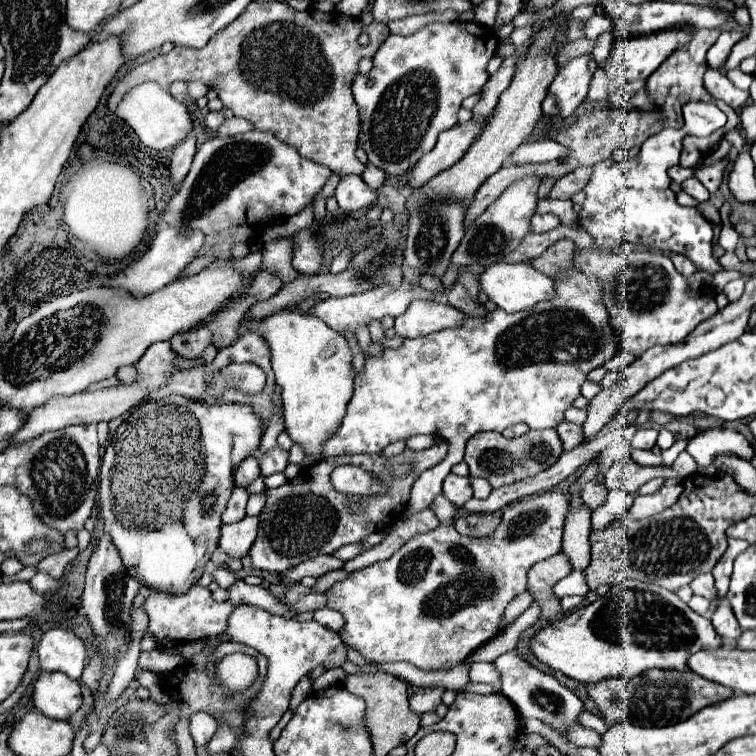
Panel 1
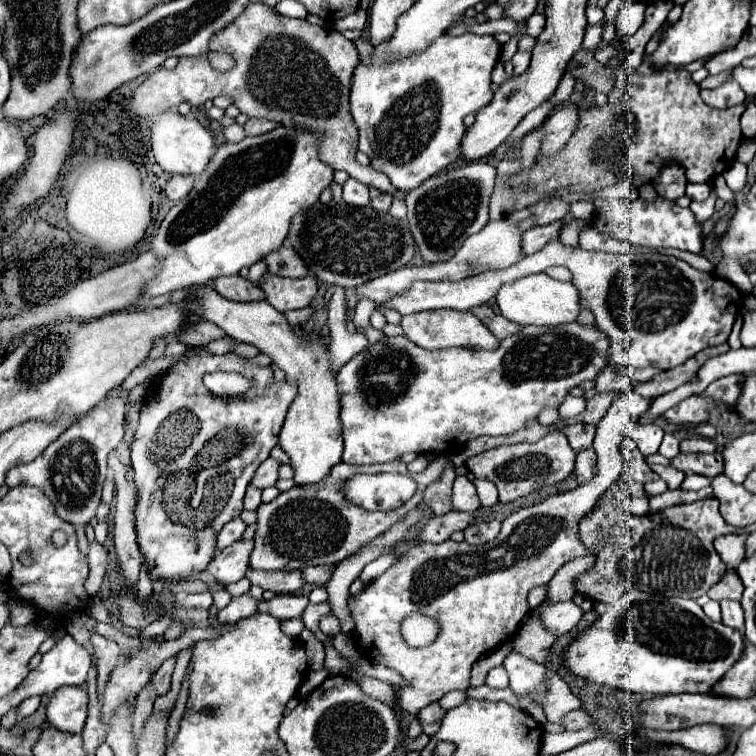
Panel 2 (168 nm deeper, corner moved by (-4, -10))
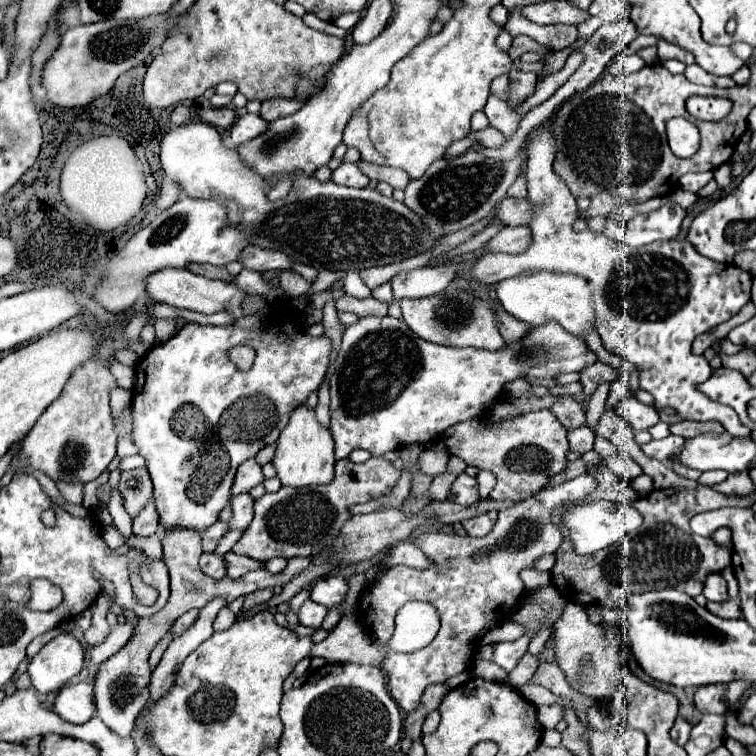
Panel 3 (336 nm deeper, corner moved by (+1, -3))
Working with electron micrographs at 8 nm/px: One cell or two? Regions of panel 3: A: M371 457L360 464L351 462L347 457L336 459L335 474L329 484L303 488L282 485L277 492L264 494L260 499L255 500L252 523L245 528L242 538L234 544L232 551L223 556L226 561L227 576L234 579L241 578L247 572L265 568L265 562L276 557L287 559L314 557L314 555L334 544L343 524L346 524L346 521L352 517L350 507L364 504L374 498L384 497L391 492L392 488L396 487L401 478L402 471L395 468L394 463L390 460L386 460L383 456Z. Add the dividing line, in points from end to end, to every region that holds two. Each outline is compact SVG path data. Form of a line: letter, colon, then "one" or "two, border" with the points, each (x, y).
A: two, border (231, 551), (241, 555), (248, 555), (264, 562)

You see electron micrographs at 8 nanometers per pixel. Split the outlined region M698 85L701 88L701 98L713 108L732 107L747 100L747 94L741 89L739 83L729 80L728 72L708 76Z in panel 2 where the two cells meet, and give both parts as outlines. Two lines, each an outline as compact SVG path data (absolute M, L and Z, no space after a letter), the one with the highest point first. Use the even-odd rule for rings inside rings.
M728 72L718 73L718 75L708 76L703 80L702 83L699 83L701 89L712 89L723 85L726 81L729 80Z
M728 80L716 88L701 89L700 94L707 105L718 109L732 107L747 100L747 94L741 89L739 83L733 80Z

